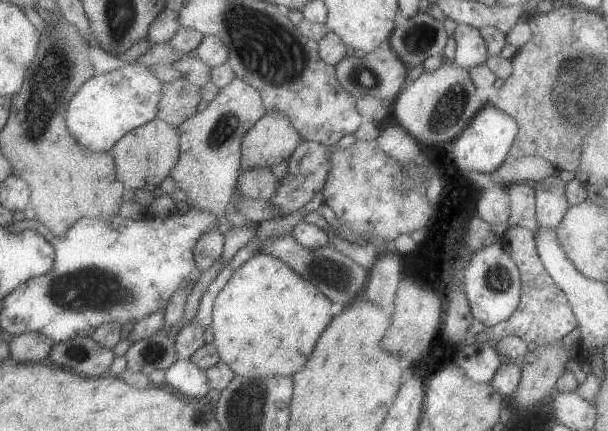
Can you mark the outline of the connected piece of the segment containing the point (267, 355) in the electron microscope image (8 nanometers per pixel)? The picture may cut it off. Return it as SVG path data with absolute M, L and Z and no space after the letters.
M258 253L240 266L216 299L214 343L222 361L249 379L291 377L307 367L338 306L287 261Z

